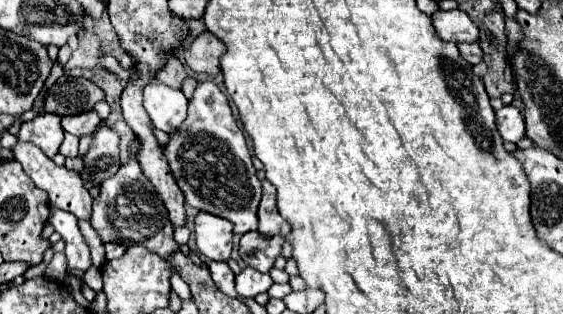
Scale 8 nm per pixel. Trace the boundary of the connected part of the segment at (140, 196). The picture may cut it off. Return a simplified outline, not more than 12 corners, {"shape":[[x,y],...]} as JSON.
{"shape":[[133,156],[101,184],[91,226],[103,242],[179,248],[167,208]]}

